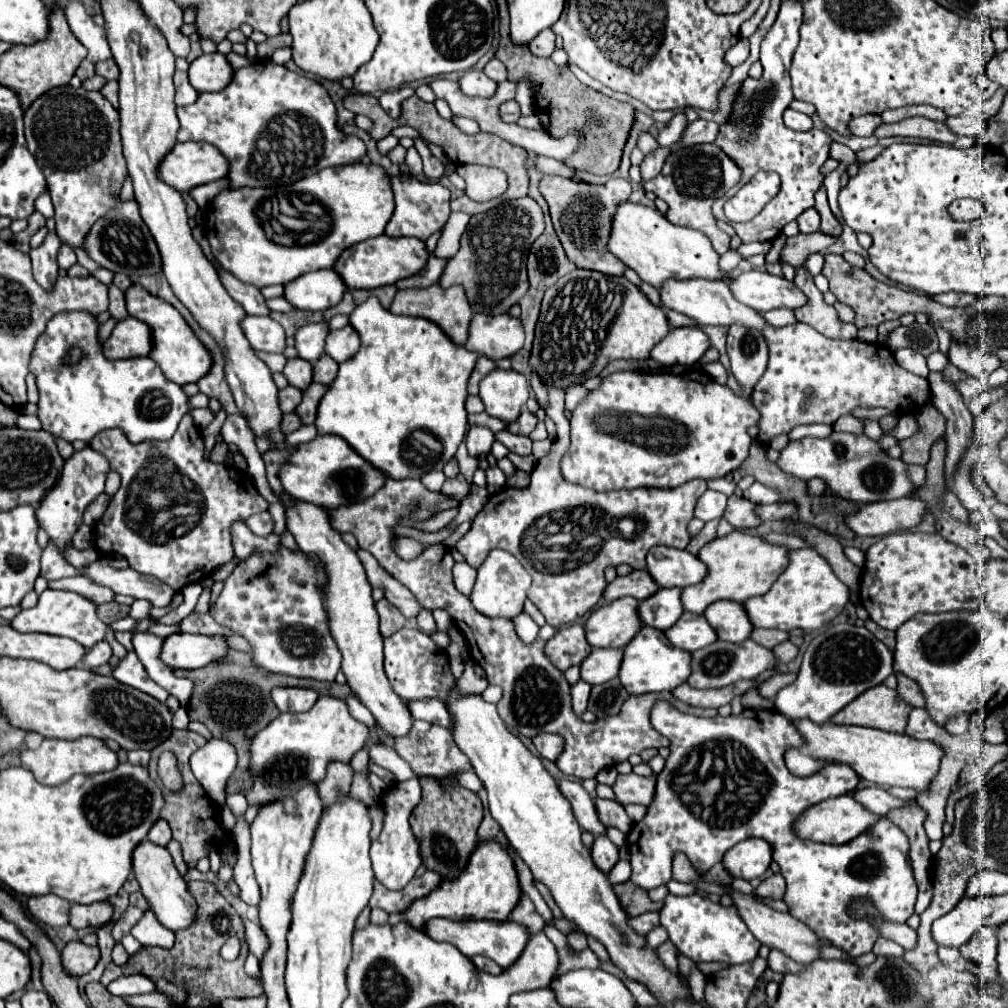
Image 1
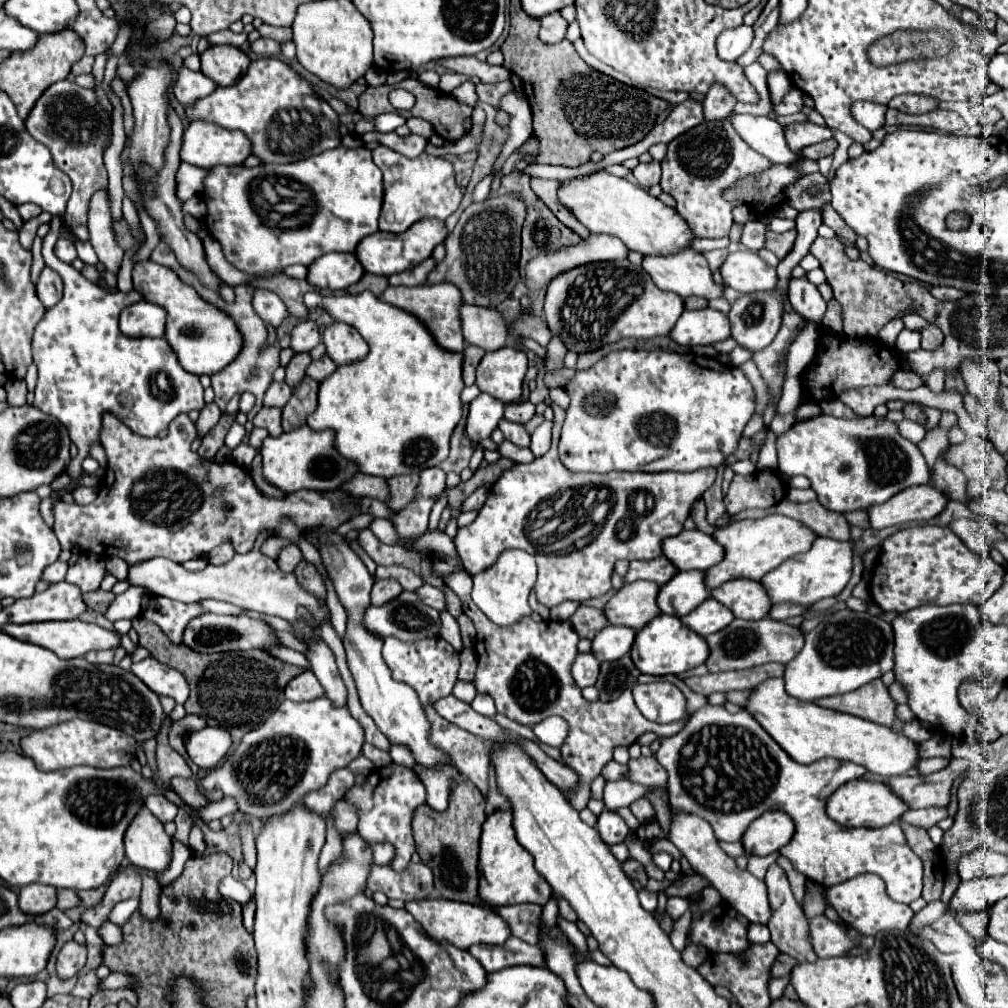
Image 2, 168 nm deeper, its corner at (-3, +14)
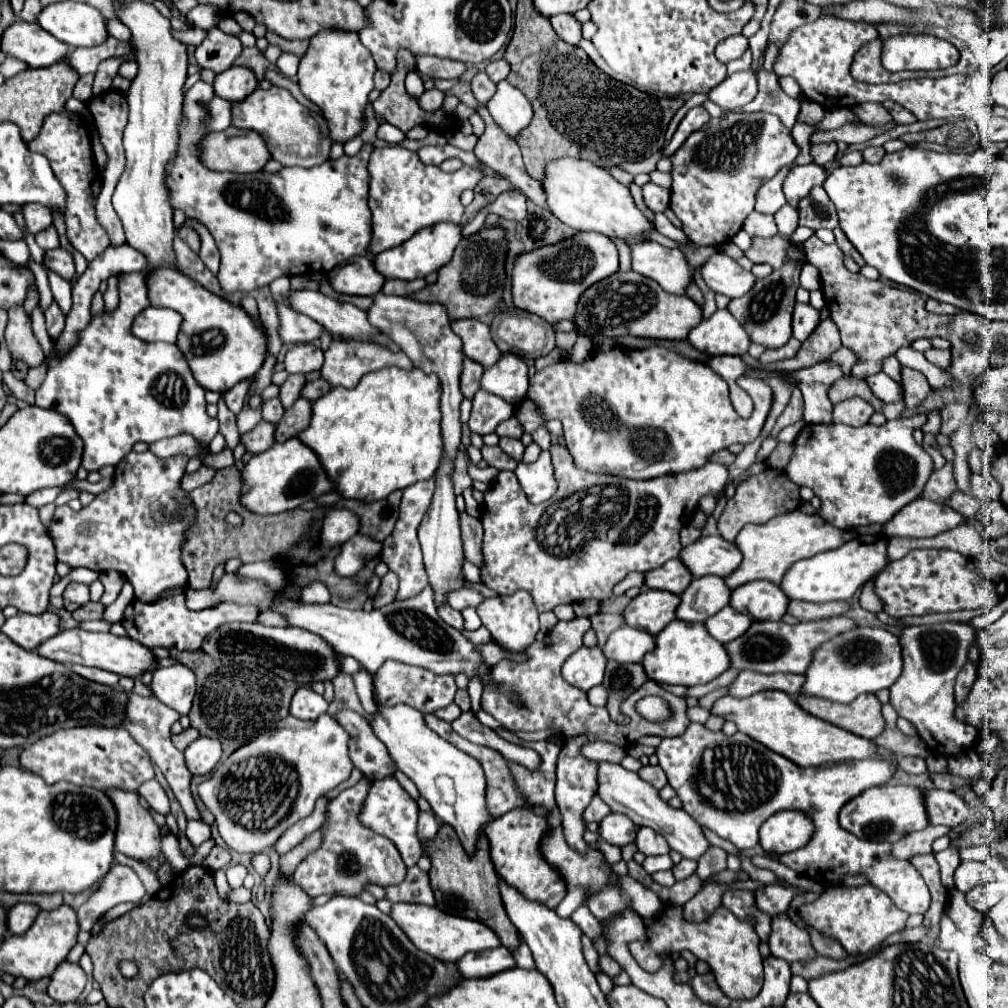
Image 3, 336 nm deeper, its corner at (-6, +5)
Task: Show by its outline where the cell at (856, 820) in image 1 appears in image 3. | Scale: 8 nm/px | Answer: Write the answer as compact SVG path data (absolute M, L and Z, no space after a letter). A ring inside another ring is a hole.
M881 785L871 787L843 805L839 813L839 825L859 839L897 843L909 831L921 831L929 825L925 805L921 803L923 789L911 785Z

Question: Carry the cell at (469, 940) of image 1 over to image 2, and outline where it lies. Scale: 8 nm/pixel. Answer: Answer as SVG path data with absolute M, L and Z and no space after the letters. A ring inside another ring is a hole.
M414 900L406 902L406 910L422 924L422 928L428 932L430 938L448 940L450 944L466 950L472 944L502 944L506 938L512 936L512 930L508 922L492 908L484 908L480 904L464 904L464 902L454 902L454 900Z

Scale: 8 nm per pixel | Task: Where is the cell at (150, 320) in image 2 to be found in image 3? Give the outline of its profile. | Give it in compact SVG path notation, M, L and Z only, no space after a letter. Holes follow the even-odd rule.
M149 305L133 321L133 335L143 341L175 343L181 321L183 321L183 317L173 309Z

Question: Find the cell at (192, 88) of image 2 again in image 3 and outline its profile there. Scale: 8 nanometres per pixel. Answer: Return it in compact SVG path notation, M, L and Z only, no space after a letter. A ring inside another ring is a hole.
M213 97L207 109L209 109L209 123L207 123L209 131L225 131L231 125L231 103L229 101Z

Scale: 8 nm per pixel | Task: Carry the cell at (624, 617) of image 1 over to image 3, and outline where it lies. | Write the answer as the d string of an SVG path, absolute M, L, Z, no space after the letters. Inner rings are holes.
M643 589L625 609L623 617L625 623L647 631L651 635L657 635L663 627L667 627L675 619L679 597L669 591L657 591L657 589Z

